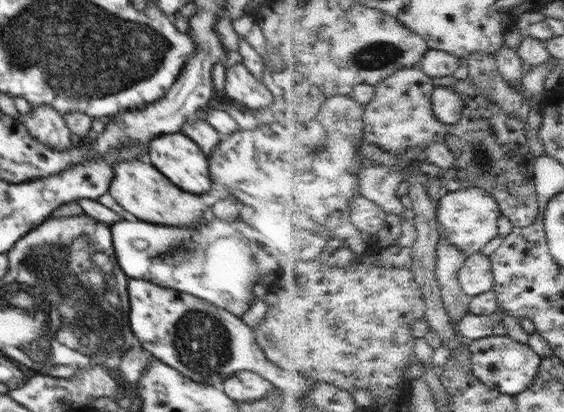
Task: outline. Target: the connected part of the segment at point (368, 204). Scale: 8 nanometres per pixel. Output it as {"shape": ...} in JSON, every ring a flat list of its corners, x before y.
{"shape":[[359,195,352,198,352,219,368,236,381,232,387,224,388,212,369,197]]}

